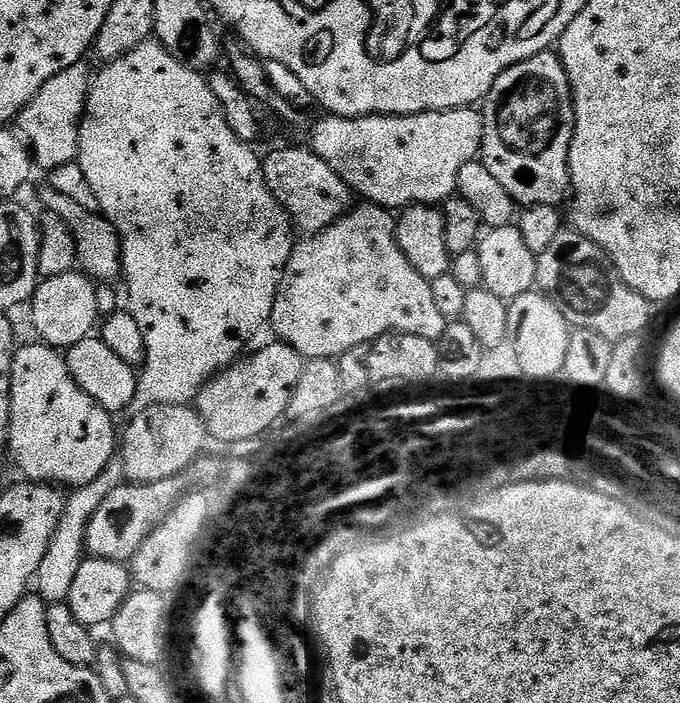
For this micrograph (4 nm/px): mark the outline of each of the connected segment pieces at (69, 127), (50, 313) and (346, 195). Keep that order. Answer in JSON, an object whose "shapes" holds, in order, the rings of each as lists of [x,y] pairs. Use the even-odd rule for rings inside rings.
{"shapes":[[[[81,62],[62,70],[62,74],[54,74],[54,78],[50,78],[50,82],[46,82],[42,86],[42,90],[38,90],[38,94],[34,94],[32,101],[20,111],[14,121],[19,135],[26,141],[34,157],[37,169],[51,170],[58,166],[66,166],[73,163],[80,155],[80,123],[88,101],[88,90],[94,79],[93,73],[91,71],[88,73],[86,65],[87,63]]],[[[80,270],[41,279],[31,299],[39,339],[57,350],[73,348],[78,342],[89,339],[98,324],[96,290],[92,277]]],[[[280,148],[263,157],[262,167],[266,186],[288,211],[293,229],[307,238],[326,230],[349,211],[354,196],[345,180],[338,178],[338,174],[334,174],[334,170],[330,170],[330,166],[326,166],[326,162],[322,162],[315,152],[304,148]]]]}

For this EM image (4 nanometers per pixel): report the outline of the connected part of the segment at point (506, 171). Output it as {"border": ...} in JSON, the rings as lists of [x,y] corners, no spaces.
{"border":[[[549,50],[539,52],[514,66],[510,66],[494,82],[482,101],[484,129],[479,159],[498,178],[517,205],[550,206],[555,208],[569,199],[572,179],[568,173],[568,151],[572,145],[572,131],[576,128],[576,111],[572,109],[572,87],[559,55]]]}

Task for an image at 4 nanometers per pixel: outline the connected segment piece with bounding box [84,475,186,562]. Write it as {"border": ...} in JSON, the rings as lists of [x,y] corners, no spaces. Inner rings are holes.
{"border":[[[183,475],[168,477],[164,481],[150,482],[149,484],[134,484],[125,482],[118,487],[94,510],[94,518],[90,518],[88,529],[86,530],[86,542],[84,543],[87,555],[89,557],[97,556],[103,560],[119,560],[121,562],[131,561],[138,554],[139,548],[155,531],[157,527],[175,510],[176,505],[180,503],[185,495]]]}

